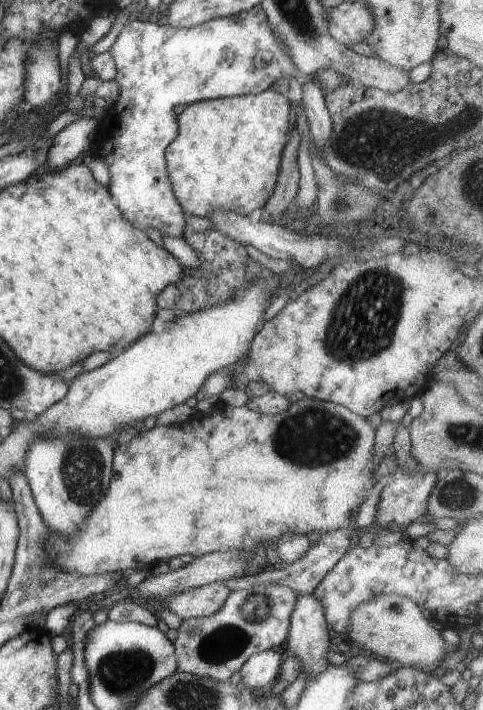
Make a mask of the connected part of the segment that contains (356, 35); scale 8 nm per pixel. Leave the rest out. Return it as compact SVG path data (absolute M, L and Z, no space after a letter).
M344 1L336 5L327 22L328 28L341 46L367 42L375 27L375 18L364 1Z

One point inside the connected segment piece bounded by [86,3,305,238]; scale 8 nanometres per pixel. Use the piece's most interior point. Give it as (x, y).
(158, 67)

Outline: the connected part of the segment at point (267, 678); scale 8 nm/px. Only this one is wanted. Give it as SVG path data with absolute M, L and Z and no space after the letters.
M275 649L248 657L239 668L241 682L252 690L264 690L278 679L283 657Z

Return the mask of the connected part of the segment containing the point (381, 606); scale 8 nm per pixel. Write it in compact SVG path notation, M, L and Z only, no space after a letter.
M390 593L373 596L352 609L345 638L379 659L400 662L404 667L435 670L444 660L446 642L442 639L442 632L432 628L420 611L415 600L405 596Z

